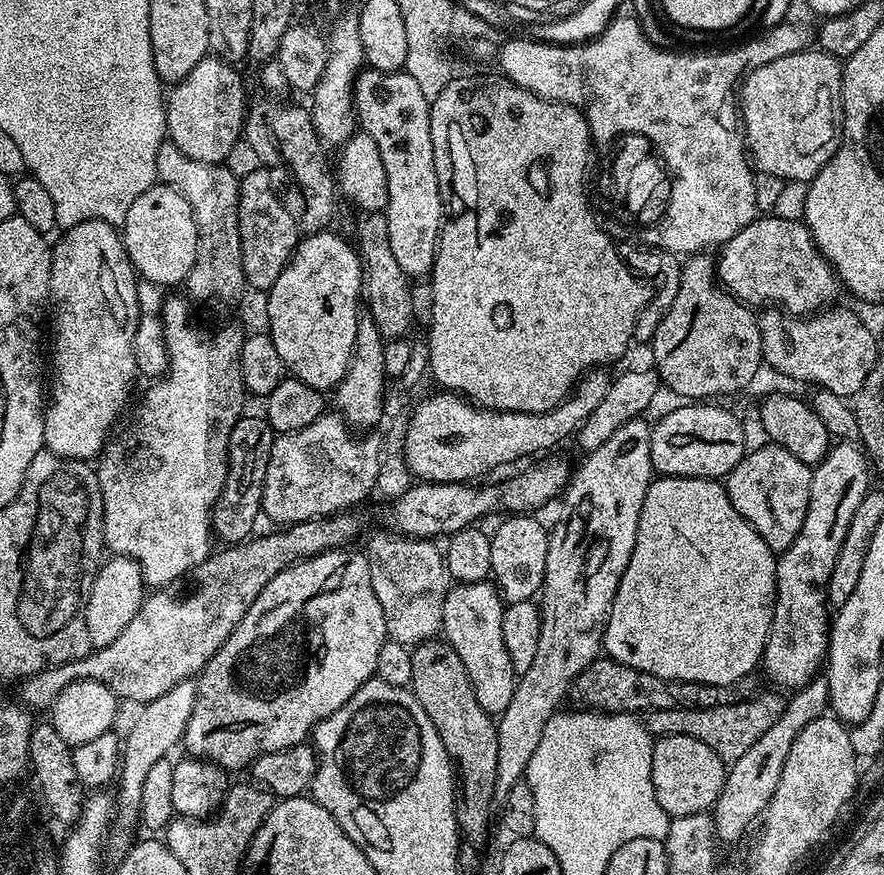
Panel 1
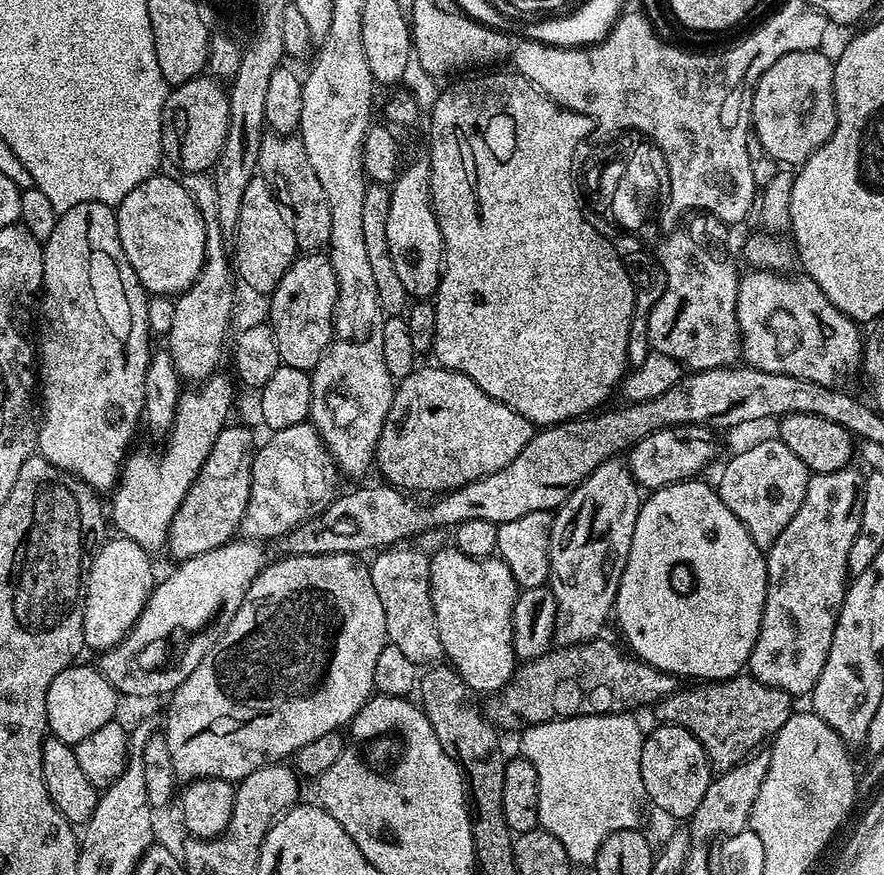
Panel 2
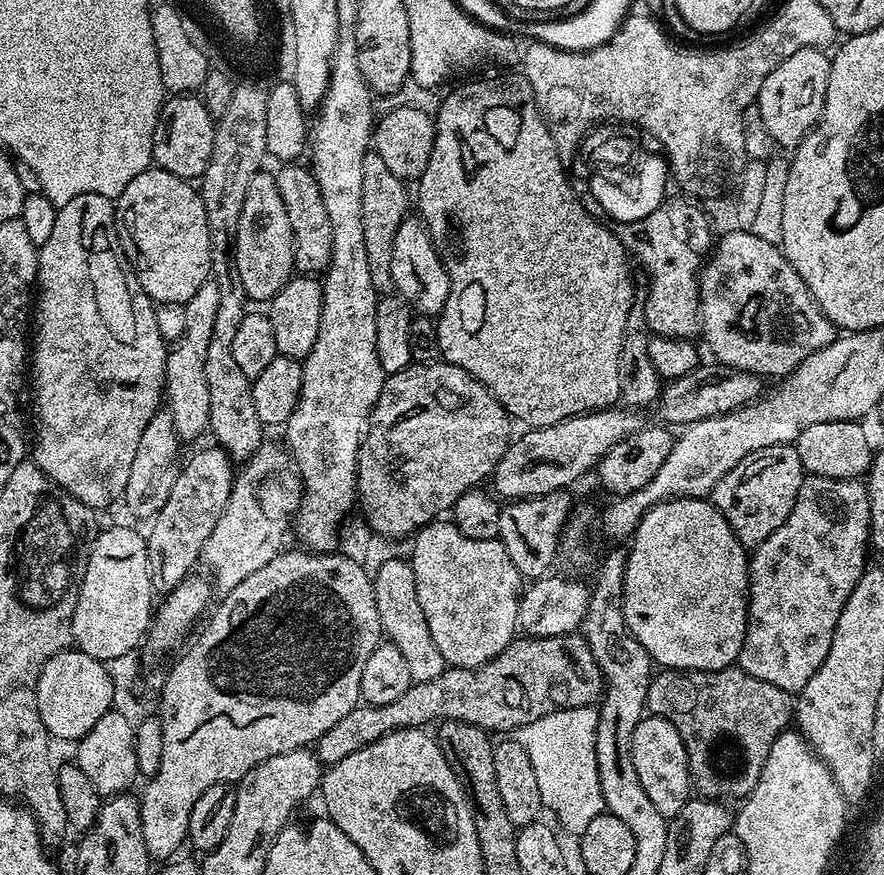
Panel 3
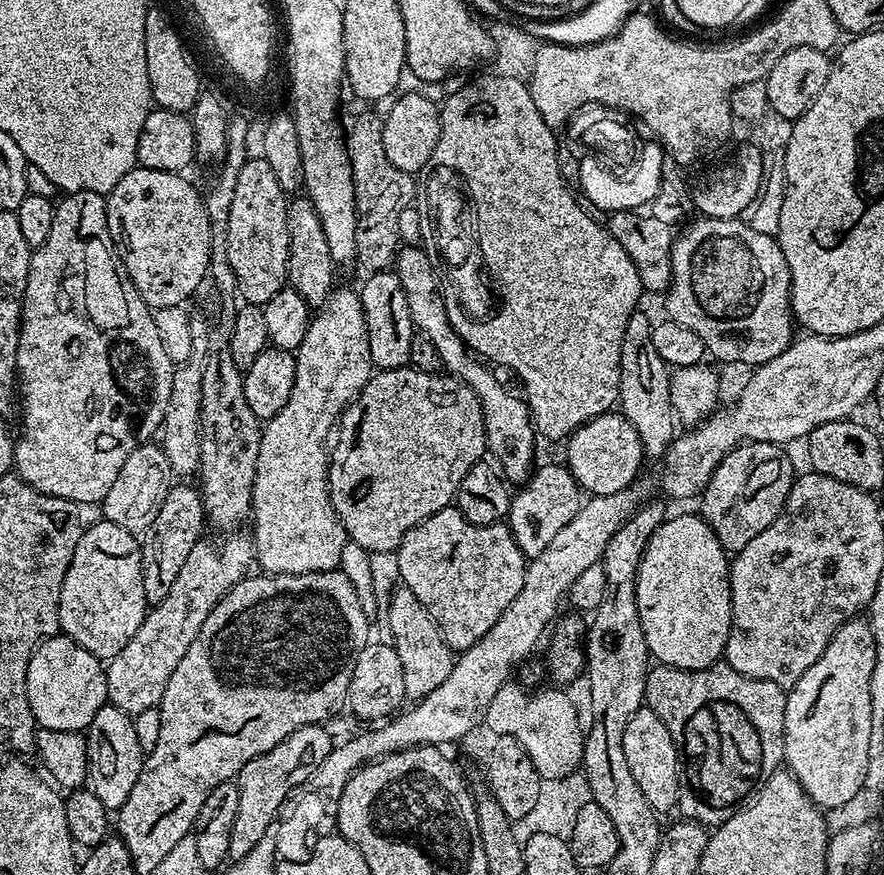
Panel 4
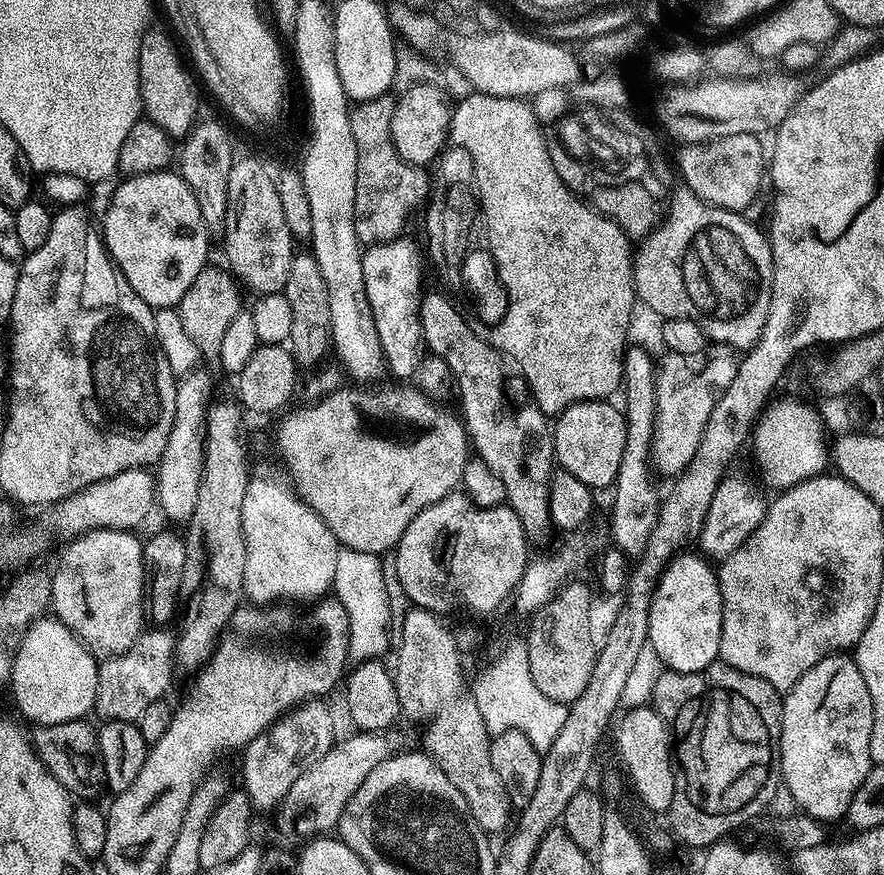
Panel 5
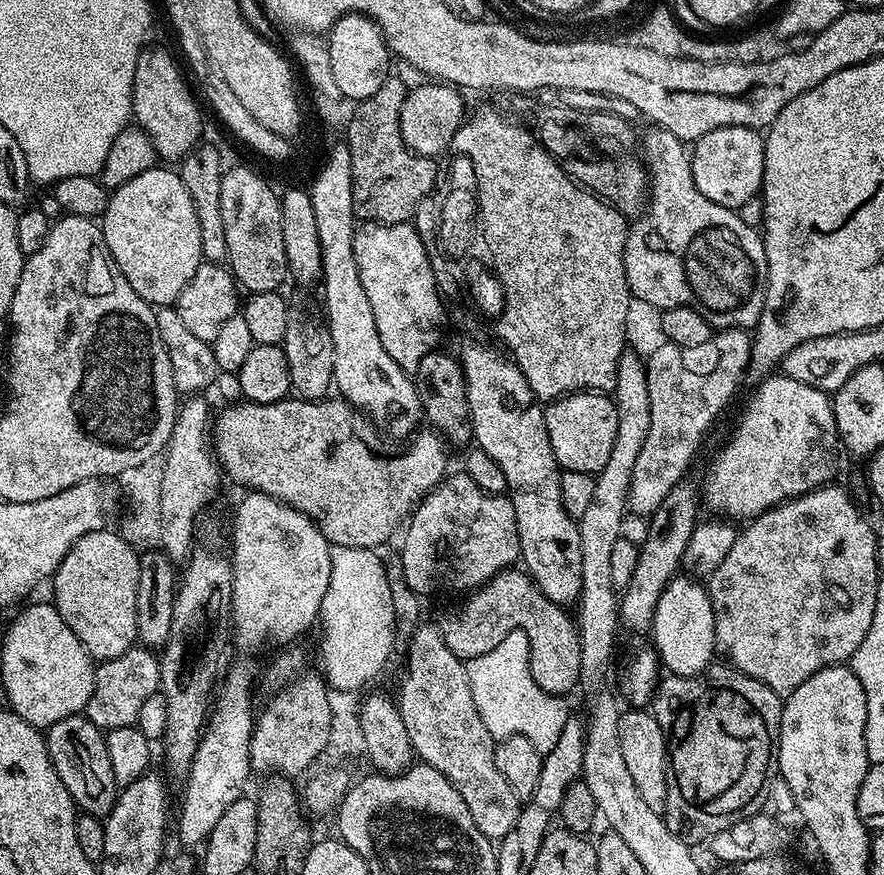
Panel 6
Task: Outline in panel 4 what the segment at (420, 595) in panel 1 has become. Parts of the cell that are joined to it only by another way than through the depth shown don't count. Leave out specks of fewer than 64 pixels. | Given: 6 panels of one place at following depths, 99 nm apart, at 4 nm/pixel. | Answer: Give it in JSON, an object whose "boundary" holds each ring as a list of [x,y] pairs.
{"boundary":[[[397,587],[390,598],[386,624],[393,631],[392,647],[402,661],[402,683],[406,686],[404,695],[409,701],[420,701],[436,690],[450,674],[454,661],[453,649],[445,642],[428,608],[422,606],[422,602],[418,602],[418,598],[414,598],[414,594],[410,594],[406,587]]]}

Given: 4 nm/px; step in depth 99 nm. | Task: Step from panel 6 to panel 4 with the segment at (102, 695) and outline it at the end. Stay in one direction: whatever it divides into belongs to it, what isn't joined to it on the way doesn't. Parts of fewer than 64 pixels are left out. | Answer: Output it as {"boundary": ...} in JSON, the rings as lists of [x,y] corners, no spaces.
{"boundary":[[[232,534],[227,537],[225,544],[207,544],[207,539],[200,539],[190,550],[186,562],[182,562],[182,570],[178,570],[178,578],[164,593],[162,602],[151,605],[147,616],[144,617],[142,626],[138,626],[138,634],[118,650],[113,660],[106,664],[106,690],[108,691],[107,703],[113,704],[118,710],[127,712],[134,717],[142,710],[150,710],[159,705],[162,694],[166,690],[166,682],[170,682],[170,674],[178,670],[178,662],[186,658],[186,650],[190,650],[190,642],[198,638],[198,630],[202,630],[202,622],[212,613],[212,608],[222,597],[227,594],[236,583],[249,575],[254,564],[254,544],[251,539]]]}

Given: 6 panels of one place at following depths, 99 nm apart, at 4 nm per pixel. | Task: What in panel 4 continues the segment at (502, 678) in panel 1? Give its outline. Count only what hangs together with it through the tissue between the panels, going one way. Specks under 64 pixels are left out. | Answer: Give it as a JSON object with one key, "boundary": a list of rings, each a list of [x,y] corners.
{"boundary":[[[455,506],[438,510],[438,514],[411,528],[395,552],[400,571],[399,583],[408,588],[410,594],[414,594],[418,602],[422,602],[422,606],[428,608],[428,613],[440,627],[445,642],[453,650],[474,646],[498,622],[522,590],[526,557],[522,554],[518,542],[512,537],[511,528],[504,522],[478,526],[467,520]]]}

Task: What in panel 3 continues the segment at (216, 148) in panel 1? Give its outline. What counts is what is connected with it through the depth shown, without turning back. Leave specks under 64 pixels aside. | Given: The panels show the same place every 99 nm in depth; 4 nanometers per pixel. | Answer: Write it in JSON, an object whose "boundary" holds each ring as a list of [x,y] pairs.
{"boundary":[[[172,94],[165,99],[154,126],[152,139],[153,165],[178,178],[192,182],[203,176],[214,150],[216,126],[203,99],[196,94]]]}

